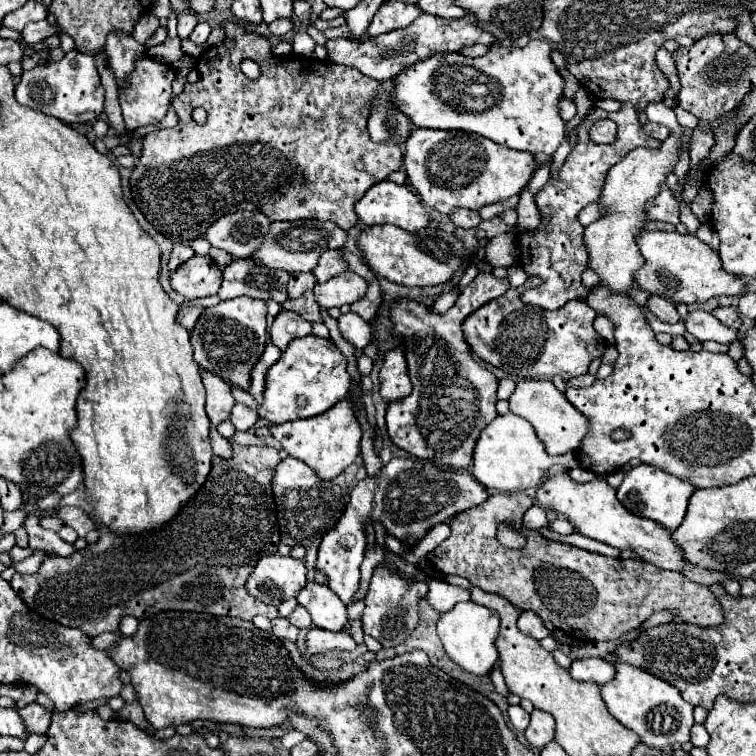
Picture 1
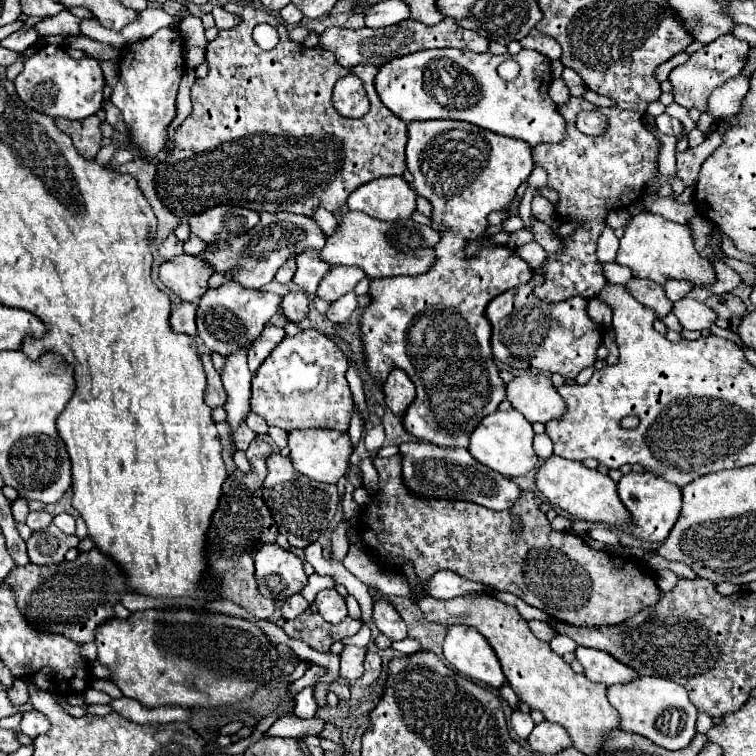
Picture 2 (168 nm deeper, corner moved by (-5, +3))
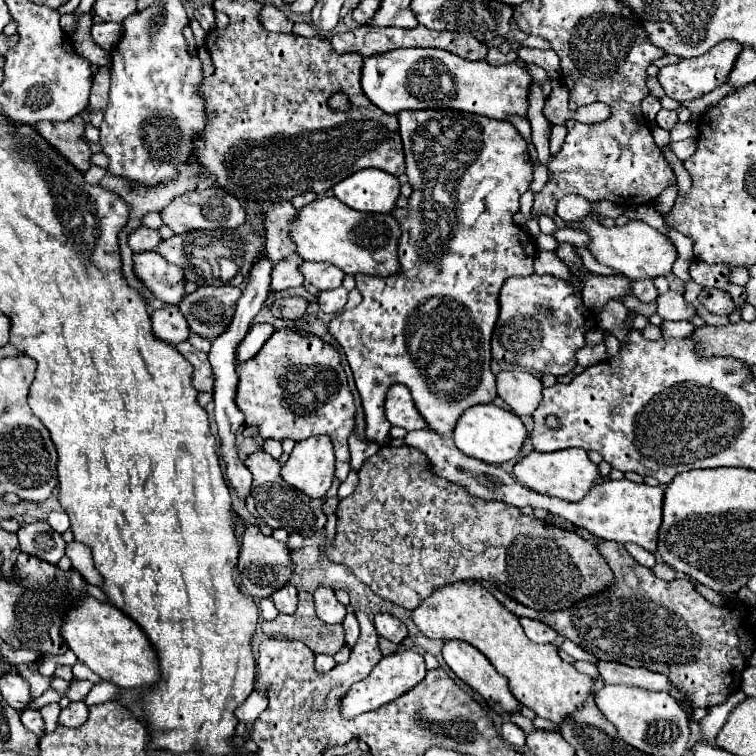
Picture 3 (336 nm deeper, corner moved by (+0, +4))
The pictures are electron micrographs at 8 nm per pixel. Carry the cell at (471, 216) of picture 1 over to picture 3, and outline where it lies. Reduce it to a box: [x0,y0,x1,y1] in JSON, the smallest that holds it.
[553,227,590,248]

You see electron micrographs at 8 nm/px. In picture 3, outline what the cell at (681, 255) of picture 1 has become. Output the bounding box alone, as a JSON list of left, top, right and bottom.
[585,219,677,281]

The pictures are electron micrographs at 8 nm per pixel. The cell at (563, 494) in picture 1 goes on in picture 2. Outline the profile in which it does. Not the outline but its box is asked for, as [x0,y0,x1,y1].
[536,454,630,528]

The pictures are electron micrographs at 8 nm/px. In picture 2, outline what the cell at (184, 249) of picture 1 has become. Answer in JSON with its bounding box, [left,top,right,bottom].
[158,234,182,260]

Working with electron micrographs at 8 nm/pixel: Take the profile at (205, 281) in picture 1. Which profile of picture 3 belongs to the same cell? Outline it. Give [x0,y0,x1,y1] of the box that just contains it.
[135,251,185,305]

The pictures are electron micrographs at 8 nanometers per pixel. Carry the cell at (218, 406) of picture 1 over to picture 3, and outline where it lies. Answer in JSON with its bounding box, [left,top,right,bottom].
[177,341,213,393]

